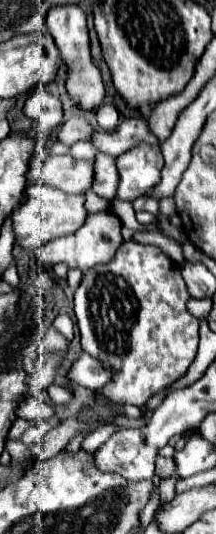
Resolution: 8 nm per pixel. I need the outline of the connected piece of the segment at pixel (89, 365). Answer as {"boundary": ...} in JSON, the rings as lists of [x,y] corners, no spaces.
{"boundary":[[[81,354],[73,366],[67,372],[67,380],[73,386],[83,386],[89,390],[97,390],[105,386],[111,380],[111,372],[101,366],[99,360],[95,360],[89,354]]]}

